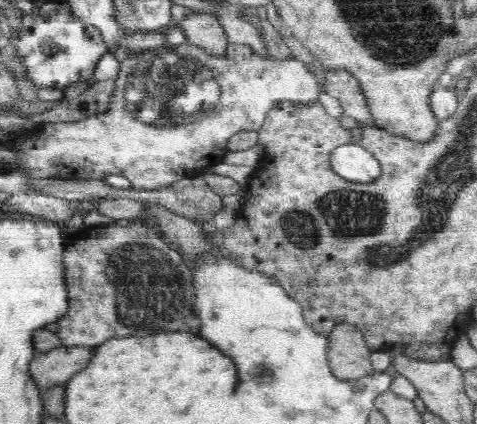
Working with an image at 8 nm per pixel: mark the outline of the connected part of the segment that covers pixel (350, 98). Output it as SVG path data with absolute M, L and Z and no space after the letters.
M345 69L325 71L324 90L333 99L337 99L344 114L360 122L362 126L375 126L366 98L359 81Z

